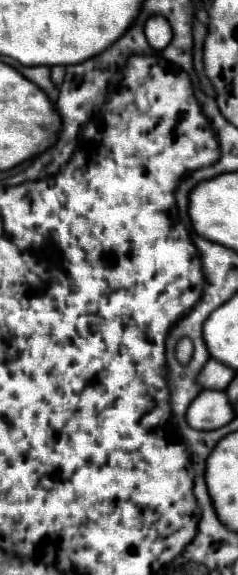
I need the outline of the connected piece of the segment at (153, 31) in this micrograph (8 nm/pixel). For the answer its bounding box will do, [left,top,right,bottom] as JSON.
[145,18,171,50]

